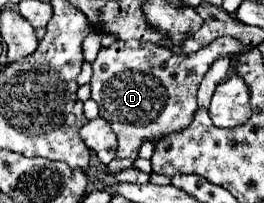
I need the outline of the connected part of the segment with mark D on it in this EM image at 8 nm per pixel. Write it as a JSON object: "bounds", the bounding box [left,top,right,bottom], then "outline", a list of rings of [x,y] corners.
{"bounds":[90,37,244,161],"outline":[[[220,37],[208,47],[196,53],[188,53],[188,55],[176,55],[176,53],[170,53],[170,49],[166,47],[158,47],[152,43],[140,43],[140,41],[116,41],[110,47],[102,47],[96,61],[92,63],[94,73],[92,73],[90,87],[92,87],[92,99],[100,107],[100,117],[104,117],[110,123],[112,131],[118,137],[118,157],[120,159],[128,157],[134,161],[144,141],[158,141],[166,137],[168,133],[188,127],[194,111],[198,109],[196,91],[208,67],[212,65],[212,61],[218,59],[220,55],[234,55],[242,51],[244,51],[242,43],[232,37]]]}

